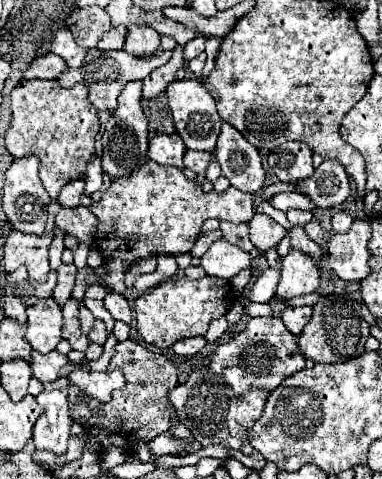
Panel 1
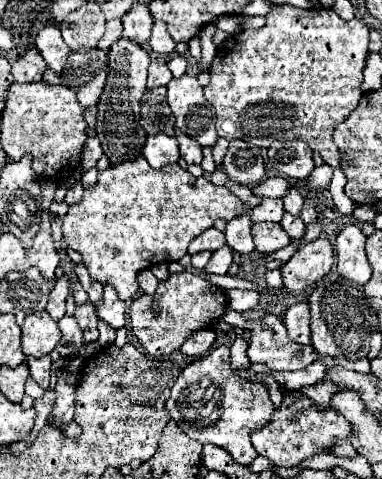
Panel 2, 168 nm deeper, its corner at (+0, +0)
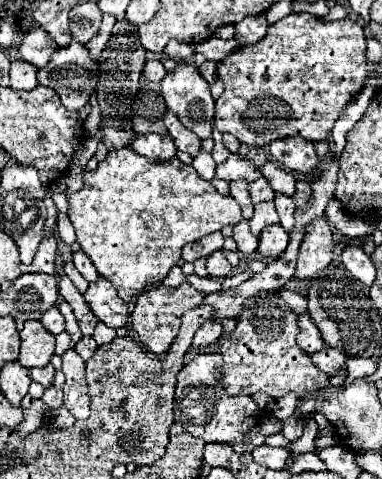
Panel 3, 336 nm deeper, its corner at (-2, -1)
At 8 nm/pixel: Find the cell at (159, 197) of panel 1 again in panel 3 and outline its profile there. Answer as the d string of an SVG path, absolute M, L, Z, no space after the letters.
M130 146L110 150L106 160L98 162L96 170L82 172L84 186L76 194L68 196L68 218L76 230L80 248L88 254L100 276L108 278L124 302L158 286L172 266L180 260L182 246L204 238L224 226L236 226L242 220L240 206L232 196L222 196L214 186L202 180L192 166L182 164L176 156L154 164L136 154Z

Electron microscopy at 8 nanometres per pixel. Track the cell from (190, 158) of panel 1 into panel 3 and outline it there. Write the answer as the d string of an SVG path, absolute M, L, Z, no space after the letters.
M166 110L162 118L164 118L164 124L166 124L166 128L168 128L168 134L172 136L176 148L178 148L180 152L186 152L186 154L190 154L190 156L194 158L194 156L198 154L198 150L200 150L200 142L202 142L202 140L200 140L194 132L190 132L188 128L184 128L182 122L178 120L178 116L176 116L174 112Z

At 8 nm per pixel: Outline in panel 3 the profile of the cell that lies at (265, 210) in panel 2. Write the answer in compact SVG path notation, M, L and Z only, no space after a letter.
M262 202L262 204L256 204L254 208L254 216L250 220L250 232L254 236L260 236L260 232L270 226L270 224L278 224L278 212L274 208L272 202Z

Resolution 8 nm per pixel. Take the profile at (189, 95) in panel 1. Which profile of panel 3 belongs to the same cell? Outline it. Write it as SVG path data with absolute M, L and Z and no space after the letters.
M178 62L174 70L168 70L164 80L160 82L160 92L164 96L166 106L180 116L182 124L198 134L202 140L212 136L212 120L214 120L214 98L210 94L210 84L200 76L198 68L186 62Z

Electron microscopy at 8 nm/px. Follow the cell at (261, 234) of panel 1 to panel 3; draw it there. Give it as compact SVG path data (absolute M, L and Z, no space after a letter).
M280 224L262 230L262 234L260 234L260 246L258 246L260 254L278 258L286 250L286 246L288 246L288 232Z

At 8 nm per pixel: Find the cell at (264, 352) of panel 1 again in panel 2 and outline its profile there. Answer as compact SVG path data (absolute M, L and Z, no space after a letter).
M228 309L224 313L224 321L226 323L232 323L234 327L242 327L242 329L248 329L250 331L250 347L246 351L250 365L262 363L270 371L296 371L296 369L306 369L312 361L318 359L316 351L312 351L310 345L298 345L298 343L294 343L294 341L288 339L286 327L282 323L282 319L276 317L276 315L264 315L260 319L250 321L242 313L236 313L236 311Z

